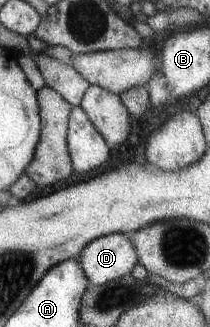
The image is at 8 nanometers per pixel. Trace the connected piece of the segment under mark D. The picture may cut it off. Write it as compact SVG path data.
M111 233L84 245L76 259L90 284L99 286L132 271L138 261L131 237L132 233Z

